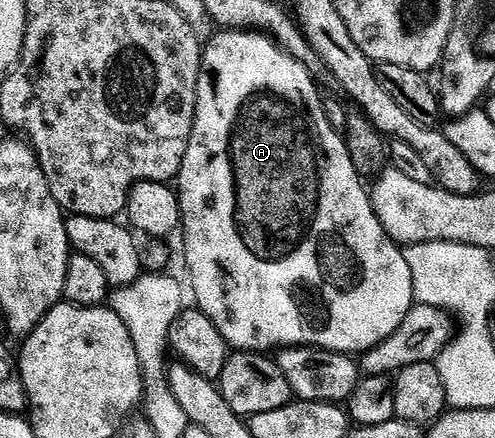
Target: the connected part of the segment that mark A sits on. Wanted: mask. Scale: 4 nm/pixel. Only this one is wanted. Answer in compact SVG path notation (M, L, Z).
M219 32L219 33L216 33L216 34L215 34L215 35L214 35L214 37L213 37L213 38L212 38L212 40L211 40L211 41L210 41L210 43L209 43L209 45L208 45L208 46L207 46L207 47L206 47L206 49L204 49L204 51L203 51L203 63L202 63L202 64L201 64L201 68L200 68L200 69L199 69L199 83L198 83L198 84L197 84L197 104L196 104L196 105L195 105L195 123L194 123L194 124L193 124L193 132L192 132L192 133L191 133L191 139L190 139L190 140L189 140L189 148L188 148L188 149L187 149L187 151L186 151L186 152L185 152L185 160L184 160L184 161L183 161L183 166L182 166L182 167L181 167L181 169L180 169L180 170L179 170L179 177L178 177L178 179L177 179L177 193L178 193L178 196L179 196L179 209L180 209L180 211L181 211L181 235L182 235L182 234L183 234L183 250L184 250L184 252L185 252L185 253L187 253L187 266L188 266L188 268L189 268L189 269L191 269L191 286L190 286L190 282L189 282L189 290L190 290L190 293L191 293L191 290L192 290L192 292L193 292L193 293L195 293L195 302L194 302L194 305L195 305L195 306L196 306L196 307L198 307L198 309L200 309L200 310L202 310L202 311L203 311L203 314L204 314L204 315L205 315L205 316L209 316L209 320L213 320L213 324L214 324L214 325L215 325L215 327L217 327L217 329L219 329L219 331L220 331L220 332L221 332L221 336L222 336L222 337L223 337L223 339L225 339L225 341L226 341L226 342L227 342L227 345L228 345L228 347L231 347L231 348L234 348L234 349L235 349L235 350L236 350L236 351L239 351L239 352L275 352L275 351L278 351L278 350L279 350L279 349L280 349L280 348L318 348L318 349L321 349L321 350L336 350L336 351L337 351L337 352L338 352L338 353L339 353L339 354L349 354L349 355L352 355L352 356L359 356L359 355L362 355L362 354L363 354L363 353L364 353L364 352L366 352L366 351L369 351L369 350L371 350L371 349L372 349L372 348L374 348L374 347L375 347L375 346L379 346L379 345L381 345L381 343L382 343L382 342L383 342L383 341L384 341L384 340L386 340L386 338L387 338L387 337L389 337L389 336L393 336L393 334L394 334L394 333L395 333L395 332L397 332L397 328L400 328L400 326L401 326L401 322L402 322L402 320L403 320L403 319L405 319L405 316L406 316L406 315L407 315L407 314L408 314L408 312L410 312L410 310L411 310L411 308L412 308L412 305L413 305L413 303L414 303L414 302L415 302L415 293L414 293L414 292L413 292L413 276L412 276L412 275L411 275L411 273L410 273L410 272L409 272L409 264L408 264L408 263L407 263L407 261L406 261L406 260L405 260L405 256L404 256L404 255L403 255L403 250L402 250L402 249L401 249L401 246L400 246L400 245L399 245L399 244L398 244L398 242L395 242L395 241L394 241L394 240L393 240L393 239L391 239L391 238L390 238L390 236L389 236L389 235L387 235L387 234L386 234L386 230L385 230L385 228L383 228L383 227L382 227L382 224L380 224L380 222L379 222L379 220L378 220L378 218L377 218L377 216L376 216L376 215L375 215L375 212L374 212L374 208L373 208L373 206L372 206L372 204L371 204L371 196L370 196L370 193L369 193L369 190L368 190L368 187L367 187L367 186L365 186L365 187L363 187L363 184L365 184L365 182L364 182L364 179L363 179L363 178L362 178L362 177L360 177L360 174L359 174L359 172L358 172L358 170L357 170L357 168L355 168L355 167L354 167L354 164L353 164L353 160L351 160L351 159L350 159L350 154L349 154L349 148L348 148L348 147L347 147L347 143L346 143L346 141L345 141L345 138L344 138L344 135L343 135L343 134L342 134L342 133L340 133L340 131L338 131L338 130L335 130L335 129L334 129L334 128L333 128L333 124L329 124L329 120L328 120L328 119L327 119L327 117L326 117L326 116L325 116L325 112L324 112L324 111L323 111L323 98L322 98L322 97L321 97L321 93L320 93L320 94L319 94L319 90L318 90L318 88L317 88L317 87L315 87L315 82L314 82L314 80L313 80L313 79L311 79L311 78L314 78L314 77L313 77L313 76L312 76L312 73L311 73L311 72L310 72L310 71L307 71L307 69L306 69L306 68L304 68L304 66L302 66L302 65L301 65L301 64L300 64L300 62L299 62L299 61L297 61L297 60L296 60L296 58L294 58L294 57L292 57L292 55L291 55L291 54L289 54L289 53L287 53L287 51L285 51L285 50L281 50L281 49L279 49L279 47L278 47L278 46L276 46L276 45L275 45L275 43L274 43L274 41L272 41L272 39L270 39L270 38L268 38L268 37L266 37L266 36L264 36L264 35L262 35L262 34L260 34L260 33L258 33L258 32Z

